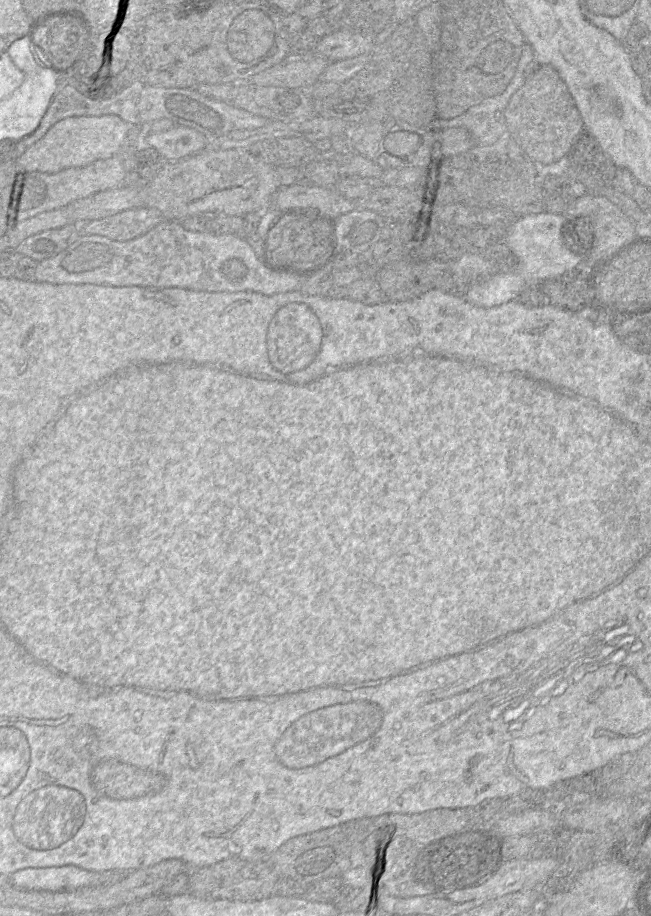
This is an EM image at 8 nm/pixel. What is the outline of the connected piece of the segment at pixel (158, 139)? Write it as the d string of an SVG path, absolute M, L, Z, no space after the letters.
M177 126L164 132L149 133L146 145L155 148L166 161L178 161L208 147L207 138L200 132Z

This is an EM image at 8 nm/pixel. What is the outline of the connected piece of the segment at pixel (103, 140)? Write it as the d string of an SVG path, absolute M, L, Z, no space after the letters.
M117 115L72 116L55 123L17 160L18 172L57 173L67 168L81 168L108 159L121 152L125 139L136 126Z

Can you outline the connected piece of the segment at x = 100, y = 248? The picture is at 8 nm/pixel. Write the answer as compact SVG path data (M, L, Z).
M179 221L162 222L146 234L128 241L116 241L100 235L82 234L68 248L52 258L38 262L35 279L51 284L94 284L113 287L140 286L184 288L205 292L253 291L276 295L298 291L301 279L268 269L246 242L233 234L217 235L185 230Z

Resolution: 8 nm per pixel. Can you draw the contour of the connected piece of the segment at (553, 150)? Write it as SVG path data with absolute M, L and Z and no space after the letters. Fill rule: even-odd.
M543 66L511 97L505 110L508 135L536 164L564 162L576 138L584 130L580 112L558 72Z

